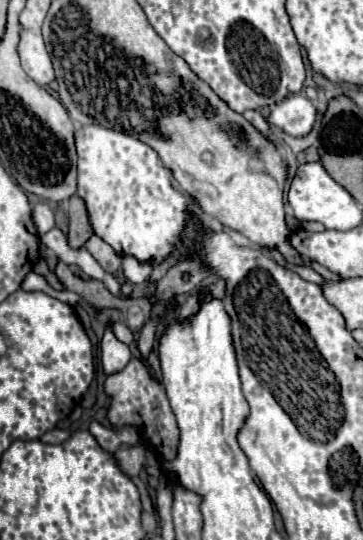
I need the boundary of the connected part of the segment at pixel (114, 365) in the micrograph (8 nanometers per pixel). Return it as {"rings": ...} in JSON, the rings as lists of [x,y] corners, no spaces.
{"rings":[[[107,325],[105,333],[103,333],[103,339],[101,339],[101,359],[103,359],[103,367],[105,367],[107,375],[111,375],[115,371],[121,371],[131,359],[129,347],[113,335],[111,325]]]}

